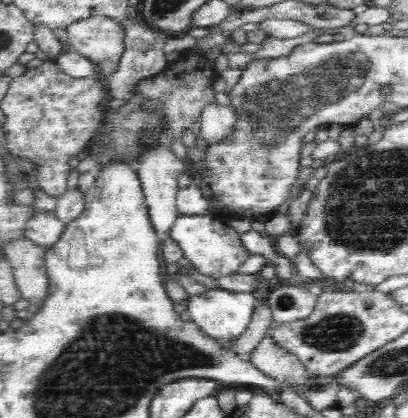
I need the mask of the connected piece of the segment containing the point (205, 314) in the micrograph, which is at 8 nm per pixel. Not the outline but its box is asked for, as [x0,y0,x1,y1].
[186,288,257,344]

